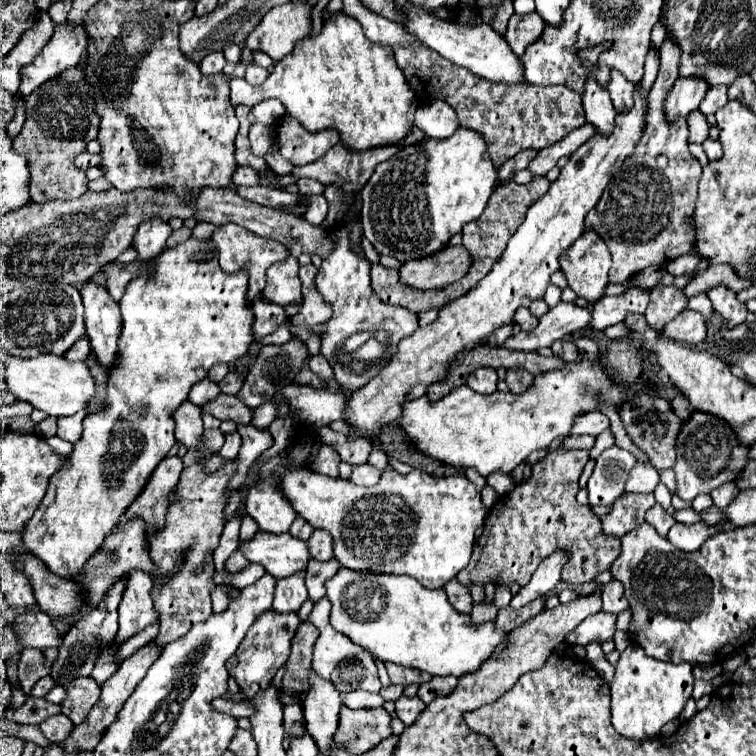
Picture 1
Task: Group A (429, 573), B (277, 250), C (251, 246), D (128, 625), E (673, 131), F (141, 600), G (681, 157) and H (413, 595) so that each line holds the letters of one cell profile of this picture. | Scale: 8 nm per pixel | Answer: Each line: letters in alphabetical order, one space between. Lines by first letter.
A
B C
D F
E G
H

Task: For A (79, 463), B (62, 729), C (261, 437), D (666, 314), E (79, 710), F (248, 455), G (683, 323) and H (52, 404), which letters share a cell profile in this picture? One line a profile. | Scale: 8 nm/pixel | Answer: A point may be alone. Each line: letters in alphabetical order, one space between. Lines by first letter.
A
B
C F
D
E
G
H

